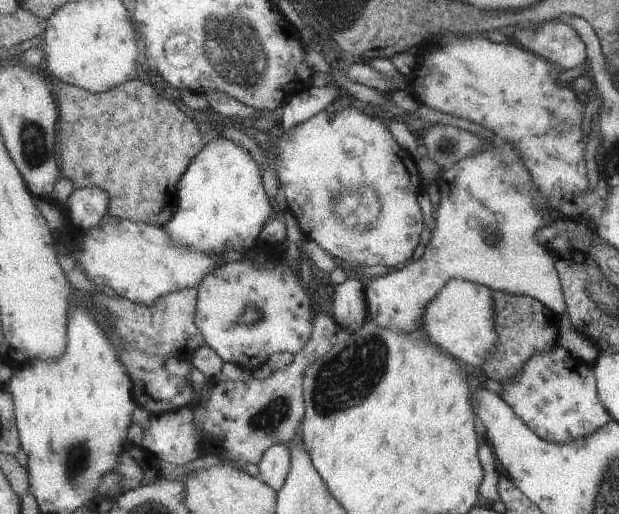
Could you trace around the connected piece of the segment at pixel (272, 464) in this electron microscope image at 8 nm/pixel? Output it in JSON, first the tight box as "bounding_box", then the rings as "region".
{"bounding_box":[260,443,292,491],"region":[[[285,443],[273,446],[261,462],[260,472],[266,484],[281,491],[290,478],[292,468],[292,450]]]}

